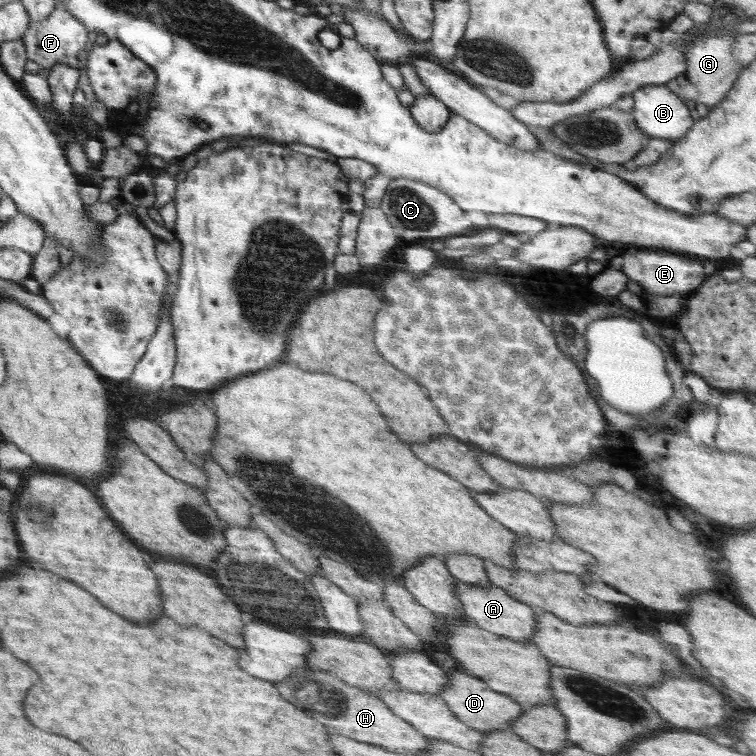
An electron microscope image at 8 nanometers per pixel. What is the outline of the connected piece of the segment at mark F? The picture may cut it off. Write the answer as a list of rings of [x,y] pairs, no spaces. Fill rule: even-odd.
[[[56,6],[55,10],[43,20],[29,20],[28,29],[21,36],[22,44],[26,48],[26,56],[32,64],[40,65],[42,68],[50,68],[56,64],[66,64],[70,68],[78,68],[80,61],[78,55],[85,50],[90,40],[89,31],[80,22],[65,12],[62,6]]]

